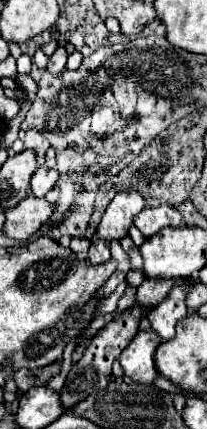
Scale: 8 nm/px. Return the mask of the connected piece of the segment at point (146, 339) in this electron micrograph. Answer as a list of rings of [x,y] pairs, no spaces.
[[[139,330],[119,356],[123,372],[131,376],[135,382],[151,384],[159,376],[153,362],[153,354],[159,344],[161,344],[161,336],[157,332]]]

